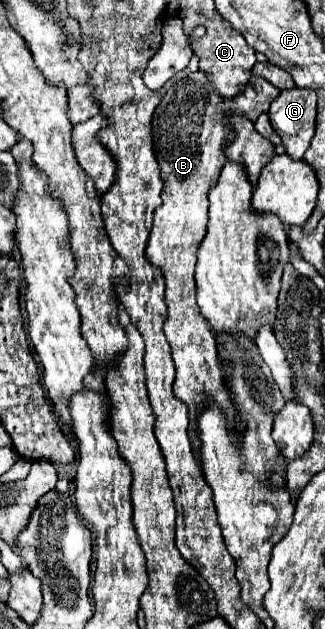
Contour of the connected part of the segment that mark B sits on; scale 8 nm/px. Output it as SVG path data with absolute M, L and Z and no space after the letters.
M193 72L189 78L177 80L163 96L161 104L155 108L153 114L153 148L155 148L155 156L159 162L159 170L161 170L161 180L163 180L163 190L161 190L161 200L163 204L155 210L155 220L153 220L153 228L151 228L151 236L145 248L145 256L149 258L151 264L159 266L165 278L165 302L167 302L167 320L163 326L165 338L171 346L171 354L173 354L173 362L175 362L175 396L187 404L189 408L189 438L191 438L191 446L193 446L193 454L195 460L201 464L201 454L199 454L199 432L197 432L197 416L203 412L203 408L207 406L207 402L215 402L219 408L223 408L225 416L231 414L231 400L229 394L225 392L223 380L221 380L221 364L217 358L217 348L215 348L215 338L209 330L207 320L201 316L197 302L195 302L195 280L193 280L193 268L197 262L197 248L201 244L201 236L205 236L205 228L207 228L207 220L209 220L209 188L213 186L213 180L217 180L217 172L221 172L221 168L225 166L225 156L223 156L223 142L229 140L229 130L223 126L223 116L227 114L241 114L245 118L249 118L251 122L255 122L263 112L269 110L271 100L279 94L279 90L269 84L263 78L253 76L249 80L249 84L245 86L245 90L235 96L233 100L221 100L221 96L217 96L205 74L203 72Z

